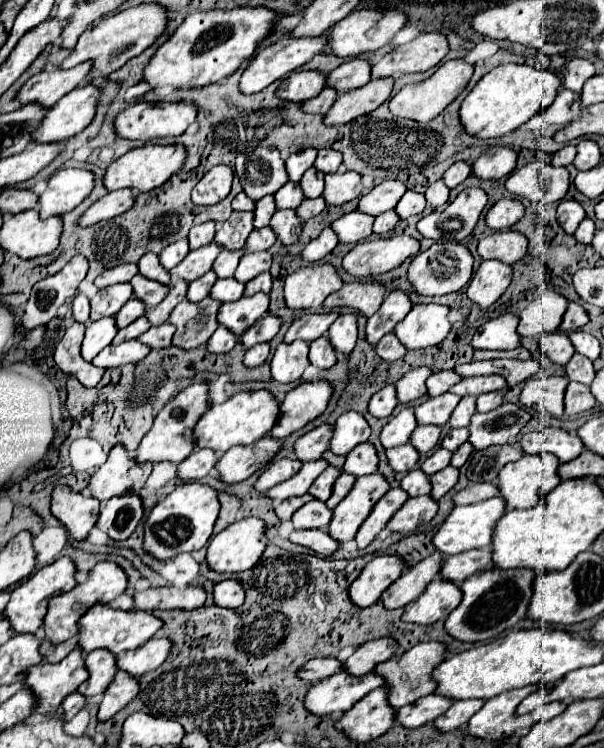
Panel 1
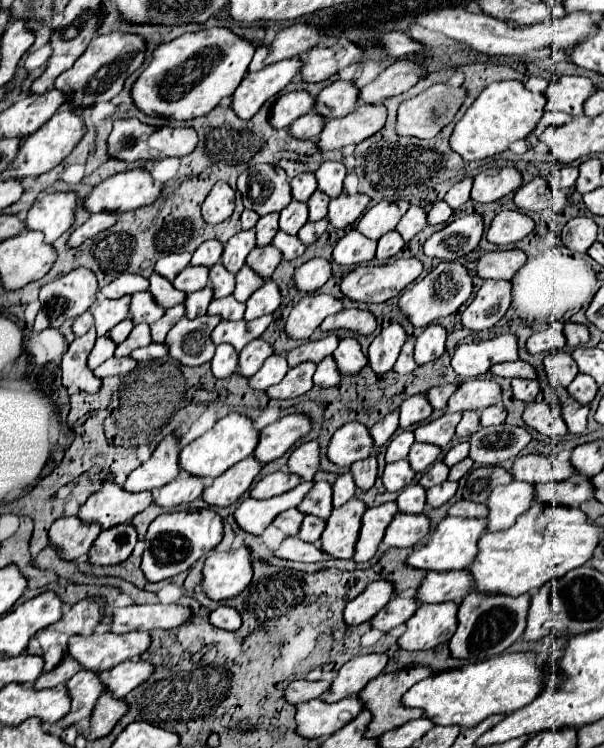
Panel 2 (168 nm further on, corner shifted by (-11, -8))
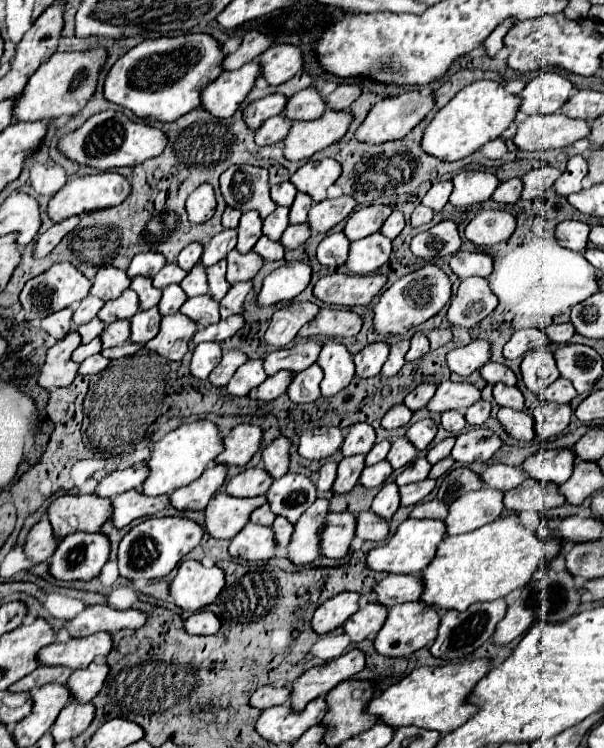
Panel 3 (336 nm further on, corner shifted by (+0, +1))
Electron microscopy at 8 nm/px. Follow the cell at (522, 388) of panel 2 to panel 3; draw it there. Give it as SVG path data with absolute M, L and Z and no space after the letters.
M496 385L492 389L492 395L494 395L494 401L500 405L500 407L510 407L514 411L522 411L524 407L524 397L522 393L518 391L518 387L506 387L506 385Z

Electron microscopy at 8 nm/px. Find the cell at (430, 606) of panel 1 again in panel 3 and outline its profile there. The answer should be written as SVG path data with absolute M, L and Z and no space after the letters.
M396 605L388 609L384 627L374 639L374 649L384 657L406 657L436 639L438 613L420 613L420 605Z

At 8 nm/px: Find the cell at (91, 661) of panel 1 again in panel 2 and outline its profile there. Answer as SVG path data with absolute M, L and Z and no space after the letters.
M81 668L69 682L67 688L71 690L71 710L67 714L67 718L63 718L63 722L49 726L49 732L59 732L59 728L77 724L81 718L91 716L95 702L99 700L99 696L105 692L103 688L103 680L97 672L93 670L85 670Z

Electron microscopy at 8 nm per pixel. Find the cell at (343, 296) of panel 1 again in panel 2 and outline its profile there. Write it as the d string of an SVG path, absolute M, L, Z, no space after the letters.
M347 308L347 310L341 310L333 316L327 316L319 328L323 332L333 332L337 328L347 328L347 330L357 330L359 334L371 334L377 328L377 318L369 310Z

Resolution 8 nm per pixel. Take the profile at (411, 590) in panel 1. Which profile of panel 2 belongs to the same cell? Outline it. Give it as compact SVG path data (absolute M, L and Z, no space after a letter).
M393 596L393 598L385 604L385 608L381 608L381 610L375 614L375 618L371 618L371 624L373 624L373 628L377 628L377 630L381 630L381 632L389 632L389 630L393 630L395 626L407 622L407 620L415 614L417 608L419 608L419 602L417 602L415 596L411 596L411 598Z

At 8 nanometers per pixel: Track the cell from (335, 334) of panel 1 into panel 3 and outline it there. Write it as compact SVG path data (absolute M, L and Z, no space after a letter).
M328 341L322 347L316 363L324 371L324 381L322 381L324 397L332 397L350 385L350 381L354 377L354 361L344 345L340 345L336 341Z

